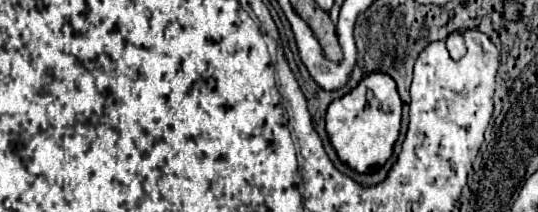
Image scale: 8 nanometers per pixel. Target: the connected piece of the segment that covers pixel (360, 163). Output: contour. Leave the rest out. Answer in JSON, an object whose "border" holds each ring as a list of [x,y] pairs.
{"border":[[[385,73],[365,75],[355,89],[327,107],[327,133],[341,161],[351,169],[365,173],[375,165],[381,167],[393,153],[401,123],[401,97],[395,81]]]}

